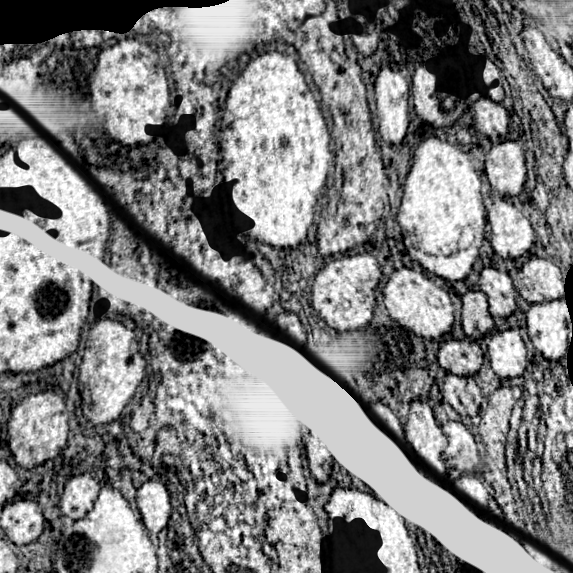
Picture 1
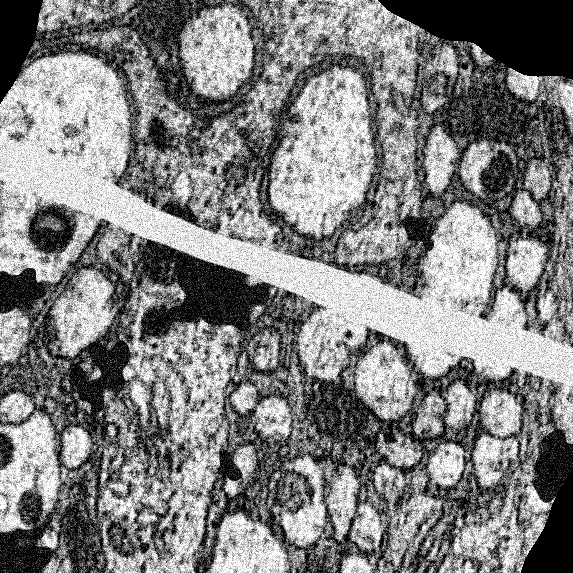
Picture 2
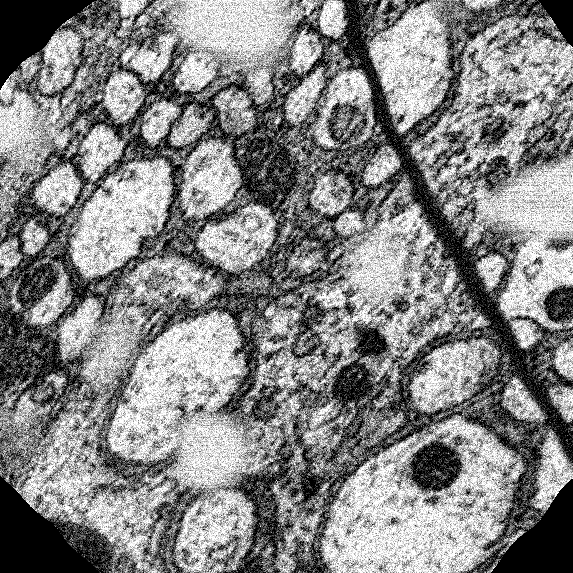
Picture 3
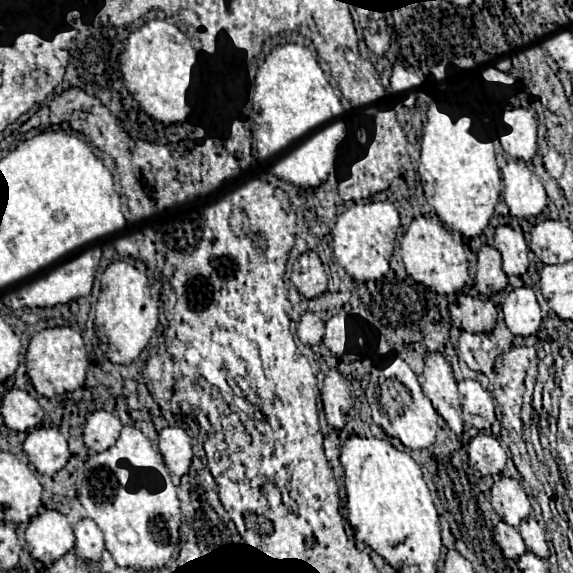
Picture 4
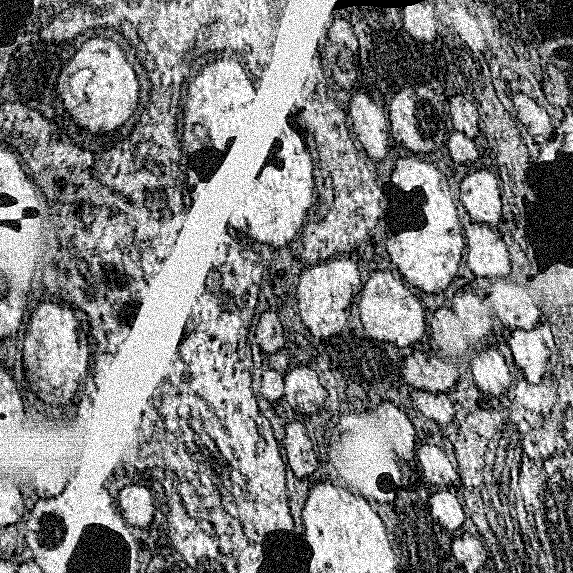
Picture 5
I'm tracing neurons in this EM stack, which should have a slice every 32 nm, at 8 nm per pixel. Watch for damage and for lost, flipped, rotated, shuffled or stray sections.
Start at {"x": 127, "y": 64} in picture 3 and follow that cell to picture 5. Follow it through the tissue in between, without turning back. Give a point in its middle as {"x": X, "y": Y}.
{"x": 531, "y": 348}

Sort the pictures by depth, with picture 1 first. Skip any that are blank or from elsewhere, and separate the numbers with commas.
1, 4, 2, 3, 5

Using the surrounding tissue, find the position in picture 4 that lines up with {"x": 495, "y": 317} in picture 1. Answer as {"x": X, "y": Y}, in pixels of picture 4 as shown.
{"x": 510, "y": 276}

